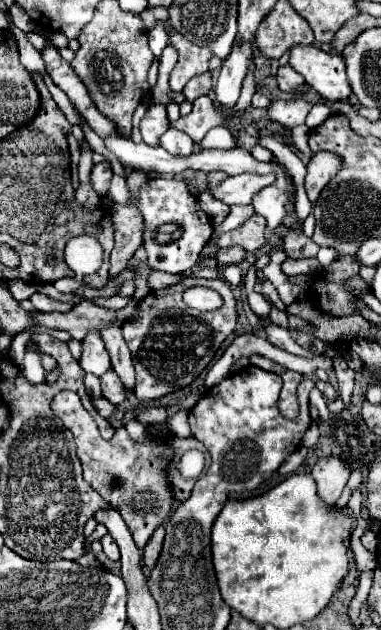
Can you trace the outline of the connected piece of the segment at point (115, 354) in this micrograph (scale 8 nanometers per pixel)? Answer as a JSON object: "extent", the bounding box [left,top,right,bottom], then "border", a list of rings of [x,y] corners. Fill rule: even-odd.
{"extent":[100,323,134,389],"border":[[[110,323],[108,327],[104,327],[104,331],[100,331],[100,335],[108,347],[112,369],[118,373],[126,389],[134,389],[134,367],[124,337],[120,335],[120,323]]]}

